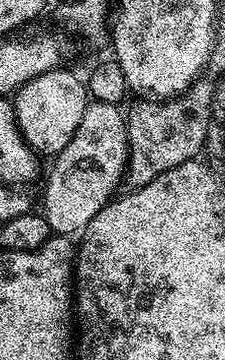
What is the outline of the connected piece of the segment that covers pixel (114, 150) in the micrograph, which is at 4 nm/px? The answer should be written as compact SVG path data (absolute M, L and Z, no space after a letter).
M104 102L88 103L73 138L52 159L53 166L43 190L41 212L57 236L82 233L90 220L107 205L122 185L127 169L128 134L124 111Z

